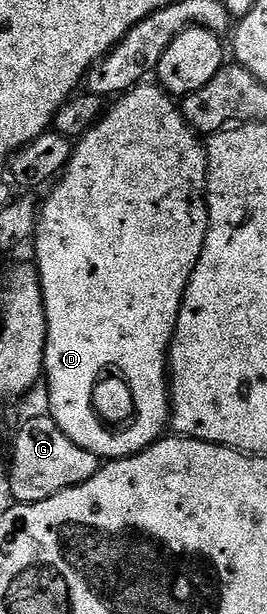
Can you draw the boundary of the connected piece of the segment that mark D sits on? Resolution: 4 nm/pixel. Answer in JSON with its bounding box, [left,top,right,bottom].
[34,85,208,461]

